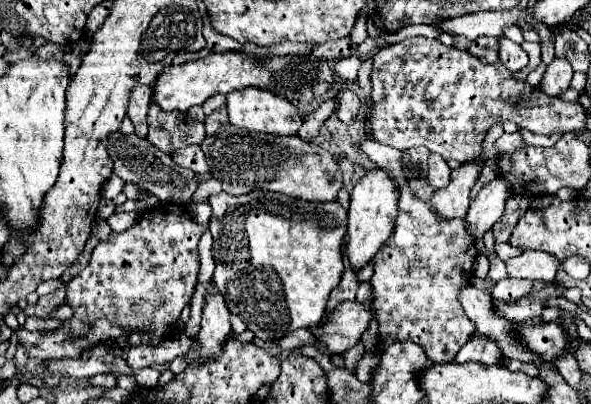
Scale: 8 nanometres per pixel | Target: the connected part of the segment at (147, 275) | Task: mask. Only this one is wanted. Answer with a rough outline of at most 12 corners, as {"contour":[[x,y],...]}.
{"contour":[[159,203],[99,241],[39,361],[177,333],[205,225]]}

